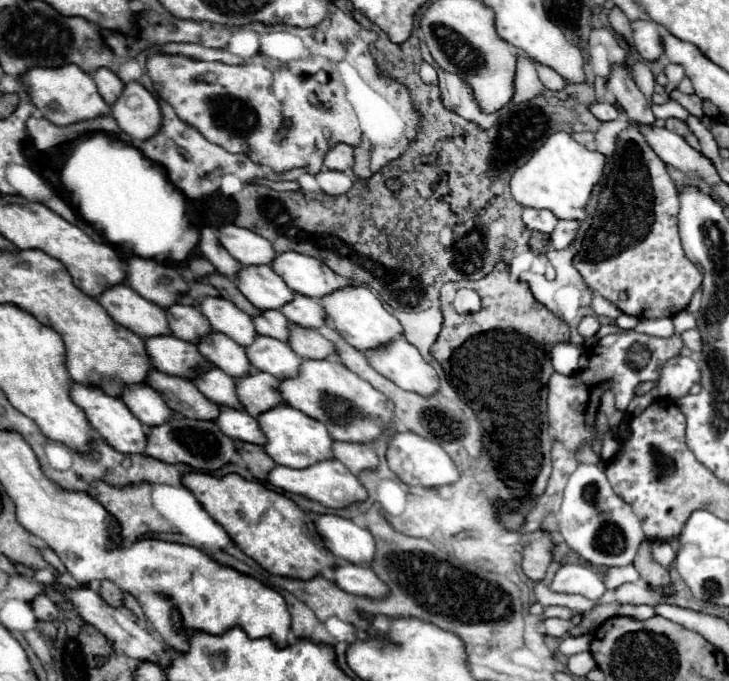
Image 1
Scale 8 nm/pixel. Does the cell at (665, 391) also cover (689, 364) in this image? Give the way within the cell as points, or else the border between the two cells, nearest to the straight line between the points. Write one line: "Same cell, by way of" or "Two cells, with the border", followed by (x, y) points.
Same cell, by way of (664, 390)

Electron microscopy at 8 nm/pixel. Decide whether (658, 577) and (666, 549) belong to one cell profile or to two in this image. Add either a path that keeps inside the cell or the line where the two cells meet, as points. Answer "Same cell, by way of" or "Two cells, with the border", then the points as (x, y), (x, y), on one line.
Two cells, with the border (653, 542), (653, 549), (651, 552), (652, 559), (656, 563), (658, 563), (658, 565), (670, 569)

